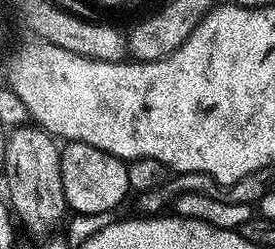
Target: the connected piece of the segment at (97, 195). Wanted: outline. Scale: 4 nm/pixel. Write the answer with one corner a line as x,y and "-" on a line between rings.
67,141
61,146
60,149
60,179
64,183
64,199
66,200
67,206
74,213
114,213
117,210
117,205
125,199
126,193
131,192
130,184
128,183
128,171
126,170
127,162
123,161
121,157
112,155
108,151
104,151
100,147
92,147
92,143
80,143
79,141

